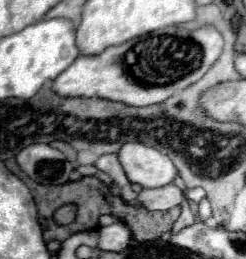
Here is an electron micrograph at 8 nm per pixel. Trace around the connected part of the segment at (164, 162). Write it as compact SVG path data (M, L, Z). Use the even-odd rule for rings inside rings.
M127 142L117 152L119 162L131 182L143 188L159 188L171 184L177 176L177 168L165 154L145 146L143 142Z

